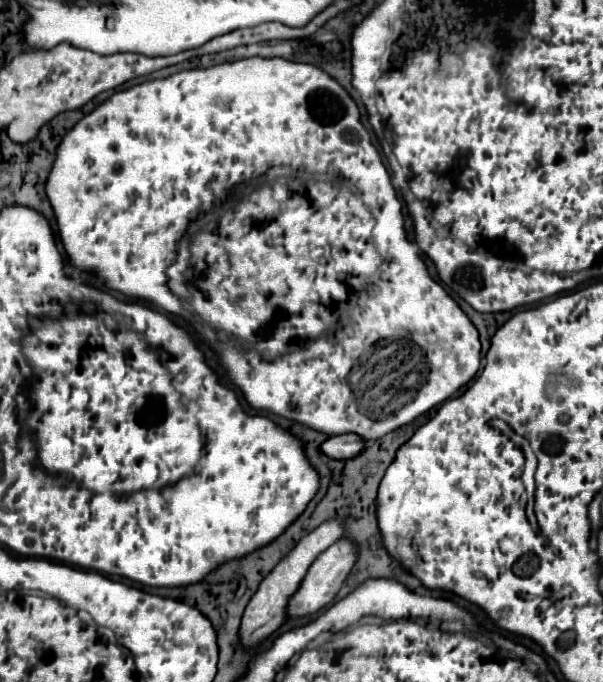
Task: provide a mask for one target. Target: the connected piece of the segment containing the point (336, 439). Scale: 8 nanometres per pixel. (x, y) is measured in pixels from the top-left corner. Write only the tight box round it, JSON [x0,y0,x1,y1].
[322,434,364,460]

